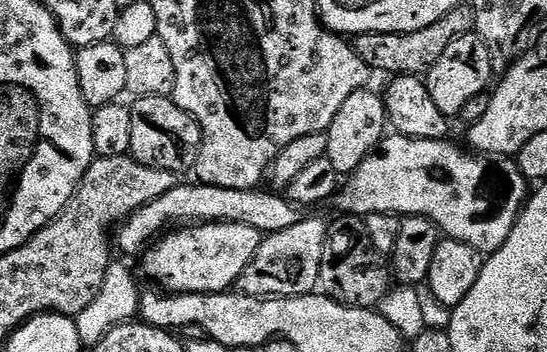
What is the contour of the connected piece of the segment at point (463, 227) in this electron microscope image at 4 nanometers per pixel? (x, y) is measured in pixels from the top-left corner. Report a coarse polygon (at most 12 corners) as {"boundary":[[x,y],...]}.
{"boundary":[[383,137],[336,202],[426,217],[495,253],[528,200],[517,160]]}

